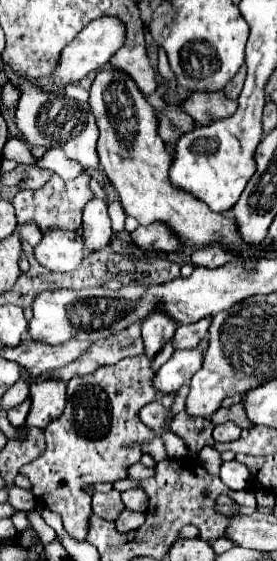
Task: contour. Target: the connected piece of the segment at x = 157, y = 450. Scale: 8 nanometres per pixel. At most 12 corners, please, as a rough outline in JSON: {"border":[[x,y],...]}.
{"border":[[160,437],[144,445],[142,453],[150,453],[156,461],[168,457]]}

